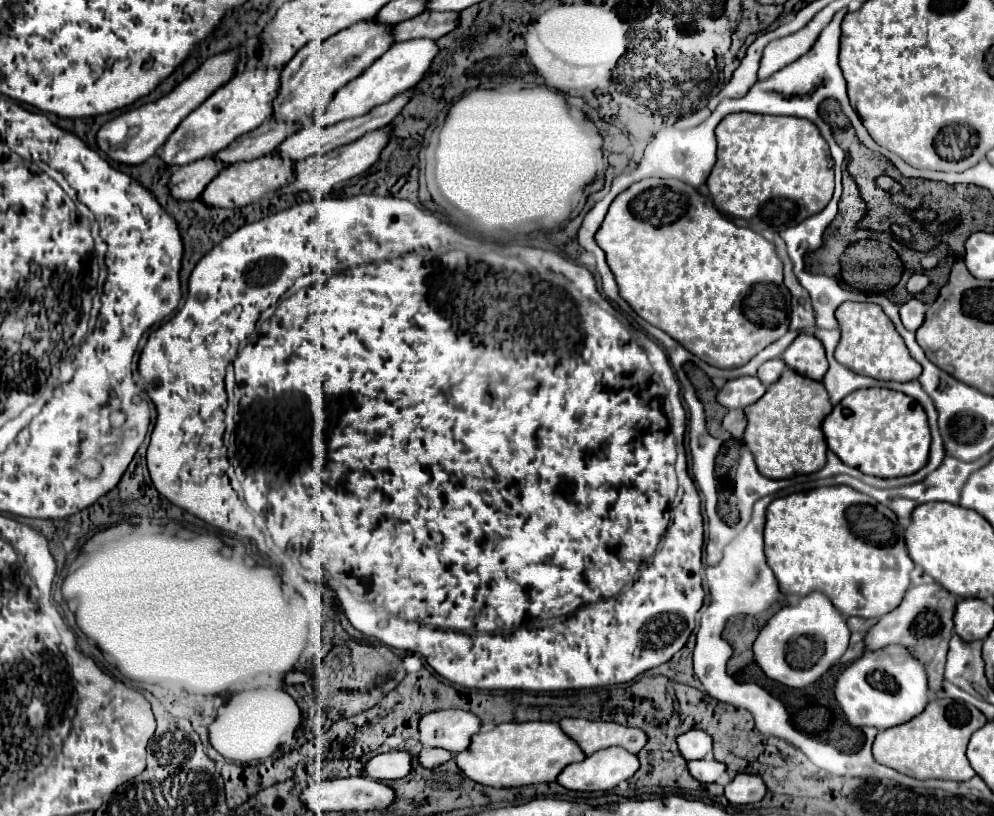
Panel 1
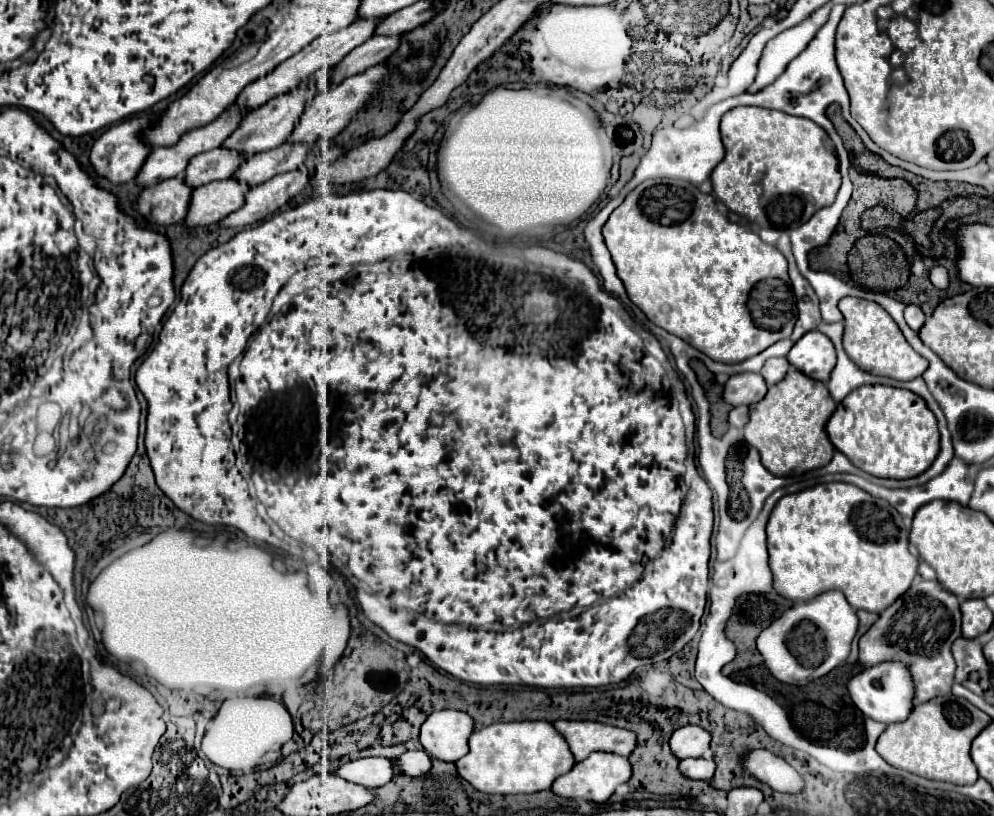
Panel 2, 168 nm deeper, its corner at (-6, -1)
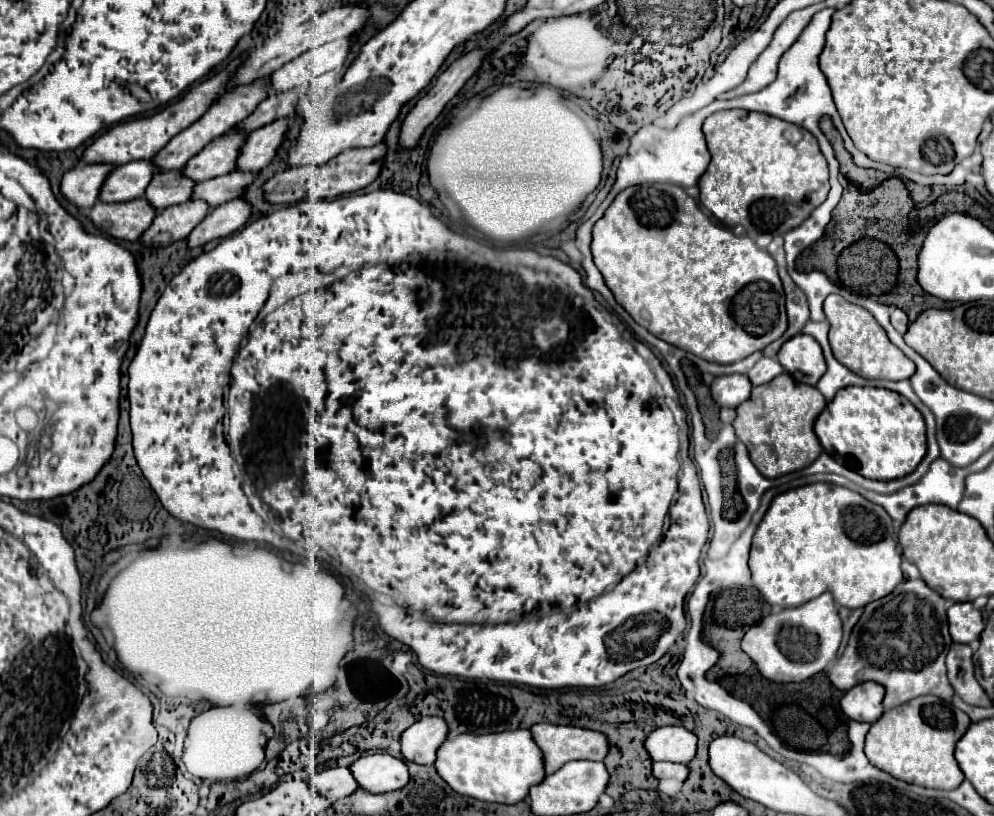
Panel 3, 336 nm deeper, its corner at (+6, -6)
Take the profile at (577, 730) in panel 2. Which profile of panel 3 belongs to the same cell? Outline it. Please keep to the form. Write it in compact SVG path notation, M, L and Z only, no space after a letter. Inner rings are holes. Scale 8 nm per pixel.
M534 724L530 732L544 754L546 774L556 772L570 760L602 760L608 754L606 736L594 730L578 726Z

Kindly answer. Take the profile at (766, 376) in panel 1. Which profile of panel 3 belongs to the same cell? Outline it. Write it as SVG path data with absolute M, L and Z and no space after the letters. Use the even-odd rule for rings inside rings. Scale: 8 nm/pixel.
M760 358L754 364L754 368L748 372L748 378L754 386L760 386L774 380L778 374L782 374L782 366L776 358Z

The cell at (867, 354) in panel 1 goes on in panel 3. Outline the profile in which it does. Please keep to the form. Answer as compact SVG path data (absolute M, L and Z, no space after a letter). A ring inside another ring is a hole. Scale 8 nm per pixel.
M830 294L824 300L824 312L830 322L830 346L832 346L834 358L840 364L848 366L862 378L870 378L870 380L874 380L874 378L906 380L914 374L914 370L916 370L914 362L910 358L906 358L902 354L902 350L896 348L888 340L886 332L882 330L882 326L878 326L876 318L868 310L844 300L838 294Z

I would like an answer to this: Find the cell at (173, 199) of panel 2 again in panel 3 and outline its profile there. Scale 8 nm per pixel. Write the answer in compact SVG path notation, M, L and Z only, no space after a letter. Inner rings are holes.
M138 198L122 204L96 202L88 216L100 232L116 240L134 242L152 224L156 210L144 198Z

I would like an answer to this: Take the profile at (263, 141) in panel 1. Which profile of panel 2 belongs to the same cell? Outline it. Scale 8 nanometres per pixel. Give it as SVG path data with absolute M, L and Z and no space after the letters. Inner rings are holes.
M218 147L214 151L196 155L188 163L184 179L192 187L200 187L200 185L206 185L206 183L216 181L216 179L230 179L230 177L234 177L238 167L246 159L248 157L244 153L238 153L238 151L226 149L226 147Z

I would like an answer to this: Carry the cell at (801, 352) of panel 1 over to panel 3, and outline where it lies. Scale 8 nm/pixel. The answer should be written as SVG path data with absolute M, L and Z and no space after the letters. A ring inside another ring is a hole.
M796 334L794 338L786 340L786 344L778 350L778 362L798 382L810 386L816 386L826 372L826 362L820 344L806 334Z

